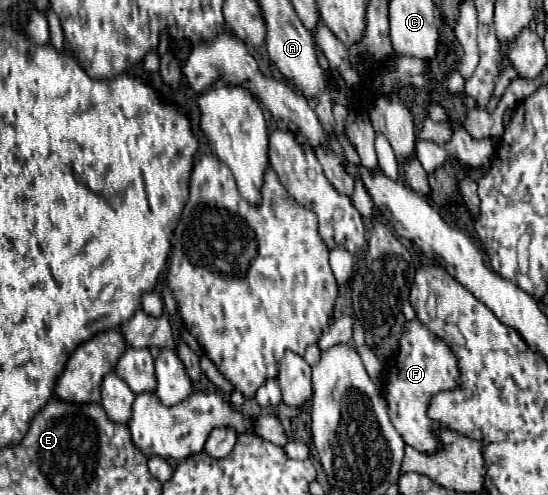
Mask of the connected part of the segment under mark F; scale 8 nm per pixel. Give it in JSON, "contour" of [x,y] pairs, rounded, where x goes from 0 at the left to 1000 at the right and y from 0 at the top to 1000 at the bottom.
{"contour":[[[761,642],[739,651],[735,679],[728,687],[728,715],[717,735],[717,743],[703,747],[703,780],[699,796],[710,824],[710,844],[721,861],[721,869],[735,881],[739,897],[754,901],[757,909],[772,917],[794,917],[808,905],[808,893],[801,889],[801,869],[808,865],[805,853],[779,840],[779,824],[801,792],[830,788],[841,780],[841,752],[838,752],[838,727],[827,715],[827,707],[816,699],[808,683],[797,683],[776,655],[768,655]]]}

